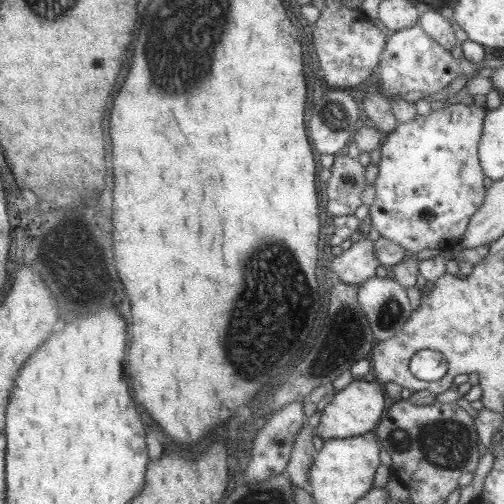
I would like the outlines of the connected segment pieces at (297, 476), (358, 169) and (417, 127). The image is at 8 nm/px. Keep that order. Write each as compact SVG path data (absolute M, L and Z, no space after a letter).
M305 423L295 436L289 460L284 468L292 486L306 490L309 488L308 470L316 453L311 442L312 438L313 428Z
M339 154L334 157L333 165L329 168L330 177L326 181L327 186L325 186L325 196L328 200L325 206L333 217L353 215L355 208L361 204L361 192L366 185L365 177L363 177L365 169L357 159L349 158L346 154Z
M443 99L426 115L415 115L410 121L398 122L390 133L383 134L379 144L381 158L376 165L378 173L373 183L375 198L368 206L370 226L379 236L413 254L423 248L449 251L460 242L471 215L483 204L486 192L478 160L485 113L486 110L475 104L446 103Z

